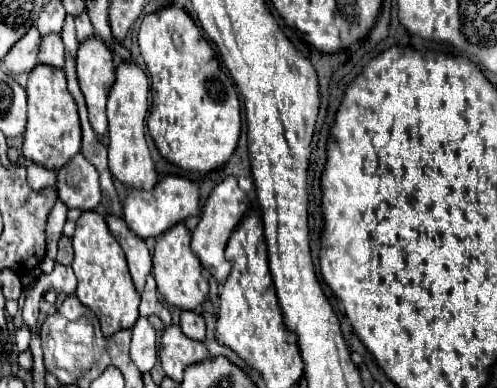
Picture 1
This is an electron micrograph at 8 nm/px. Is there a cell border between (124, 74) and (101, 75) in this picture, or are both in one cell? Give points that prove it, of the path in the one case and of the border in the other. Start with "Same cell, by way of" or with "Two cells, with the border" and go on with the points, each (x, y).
Two cells, with the border (106, 136), (108, 133), (106, 103), (109, 97), (110, 87), (113, 85), (113, 82), (115, 81), (115, 62)

